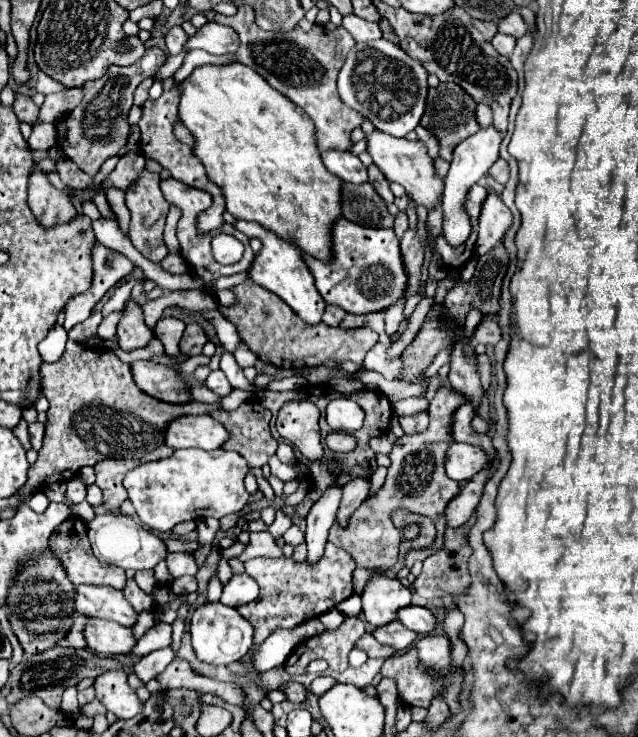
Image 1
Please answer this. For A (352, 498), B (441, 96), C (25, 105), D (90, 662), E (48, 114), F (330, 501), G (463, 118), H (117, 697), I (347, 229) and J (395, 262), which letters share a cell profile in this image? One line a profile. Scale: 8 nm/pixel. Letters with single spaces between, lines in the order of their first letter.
A
B G
C
D
E
F
H
I J

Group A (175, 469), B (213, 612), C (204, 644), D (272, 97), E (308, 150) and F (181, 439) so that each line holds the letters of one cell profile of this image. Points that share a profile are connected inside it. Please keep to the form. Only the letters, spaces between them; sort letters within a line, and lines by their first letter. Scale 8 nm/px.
A
B C
D E
F

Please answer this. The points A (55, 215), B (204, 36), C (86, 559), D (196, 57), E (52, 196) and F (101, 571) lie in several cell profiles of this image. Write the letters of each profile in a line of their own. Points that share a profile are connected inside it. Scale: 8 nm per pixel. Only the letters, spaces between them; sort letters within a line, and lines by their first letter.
A E
B
C F
D

